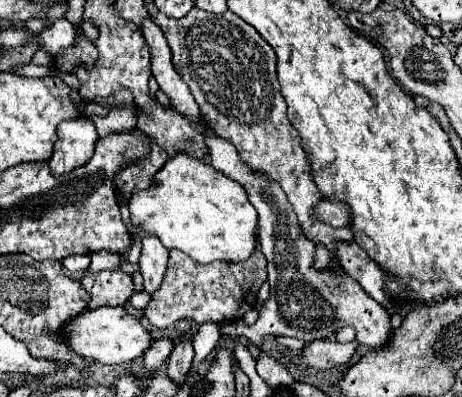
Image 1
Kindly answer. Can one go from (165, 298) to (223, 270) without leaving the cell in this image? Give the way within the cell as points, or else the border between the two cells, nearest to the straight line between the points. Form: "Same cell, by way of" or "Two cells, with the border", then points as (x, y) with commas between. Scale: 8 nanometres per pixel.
Same cell, by way of (176, 283), (193, 279), (218, 267)

